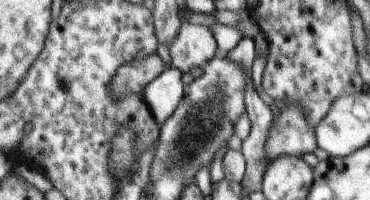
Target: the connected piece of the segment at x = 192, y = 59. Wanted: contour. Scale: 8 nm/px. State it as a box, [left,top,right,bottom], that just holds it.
[168,19,217,76]

